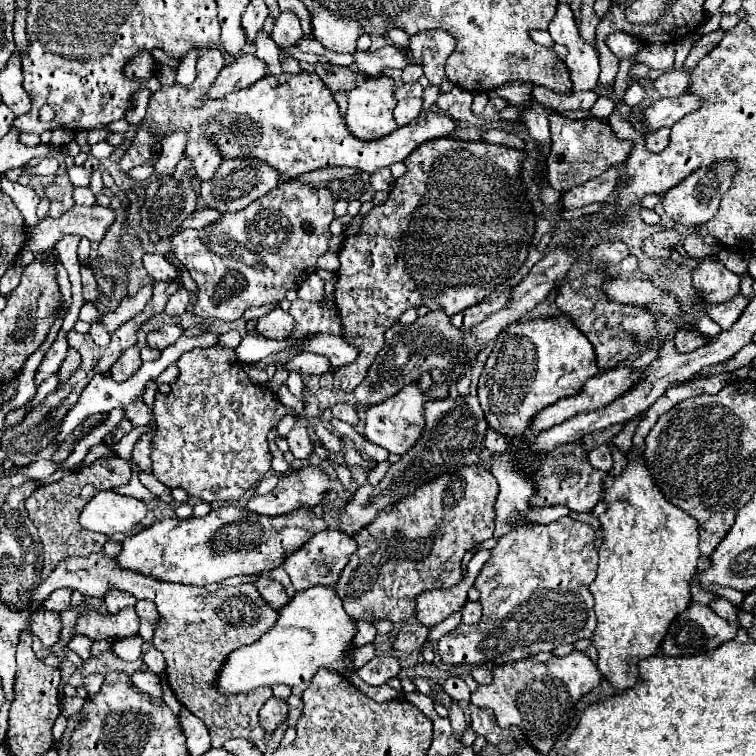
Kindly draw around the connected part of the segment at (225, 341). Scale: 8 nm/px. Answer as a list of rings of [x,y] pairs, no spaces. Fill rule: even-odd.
[[[230,330],[218,336],[218,346],[228,346],[228,348],[236,348],[240,344],[240,334],[236,330]]]

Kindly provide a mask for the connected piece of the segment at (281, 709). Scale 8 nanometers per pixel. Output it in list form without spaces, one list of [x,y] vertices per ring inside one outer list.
[[[270,698],[260,710],[260,726],[266,730],[266,734],[272,734],[278,728],[278,724],[286,720],[286,716],[288,716],[286,702]]]

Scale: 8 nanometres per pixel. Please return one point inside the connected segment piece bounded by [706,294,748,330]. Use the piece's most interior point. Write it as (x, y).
(726, 314)

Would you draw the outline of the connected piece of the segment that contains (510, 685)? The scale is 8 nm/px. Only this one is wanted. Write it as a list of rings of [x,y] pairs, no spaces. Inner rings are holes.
[[[572,650],[568,656],[550,658],[548,662],[536,662],[528,658],[498,666],[494,670],[494,682],[472,692],[470,702],[474,706],[492,708],[500,728],[520,726],[524,734],[528,734],[530,744],[540,754],[548,754],[556,738],[568,726],[568,720],[574,716],[580,696],[594,690],[600,680],[602,674],[596,664],[584,652]]]

